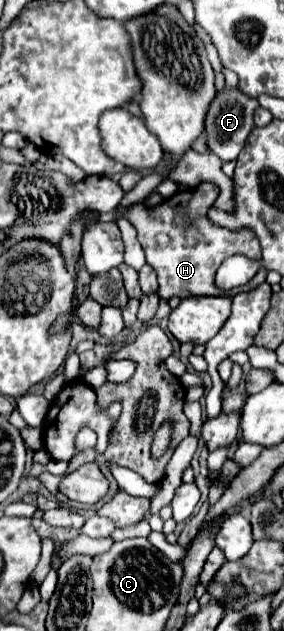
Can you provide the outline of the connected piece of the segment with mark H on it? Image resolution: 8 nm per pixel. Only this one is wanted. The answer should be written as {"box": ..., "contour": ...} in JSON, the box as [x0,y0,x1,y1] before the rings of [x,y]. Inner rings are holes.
{"box":[124,182,268,300],"contour":[[[202,182],[196,190],[176,192],[172,198],[162,202],[160,206],[148,208],[144,204],[132,204],[124,218],[138,230],[138,240],[146,252],[146,262],[156,270],[158,274],[158,296],[164,300],[170,300],[172,296],[178,298],[190,298],[190,296],[236,296],[242,292],[250,292],[262,282],[266,282],[268,270],[260,266],[258,274],[240,288],[234,288],[230,292],[220,292],[214,284],[214,274],[218,266],[234,254],[248,256],[252,260],[262,260],[260,256],[260,244],[256,242],[254,234],[248,234],[248,230],[242,230],[240,234],[230,234],[230,230],[212,226],[208,222],[206,212],[214,204],[218,196],[218,186],[214,182]]]}

